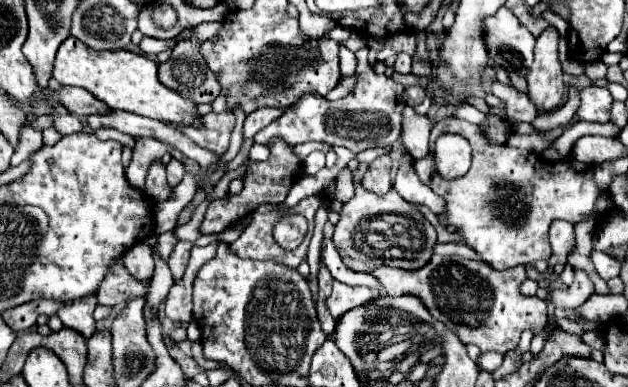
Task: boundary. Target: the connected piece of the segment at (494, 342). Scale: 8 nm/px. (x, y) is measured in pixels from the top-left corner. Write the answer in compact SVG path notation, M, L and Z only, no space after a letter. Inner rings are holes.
M433 256L423 268L417 270L379 266L371 274L379 278L389 296L417 294L433 318L445 322L449 330L461 338L461 342L475 344L481 352L513 350L521 332L543 330L549 314L549 308L543 300L521 294L521 284L527 280L527 270L523 264L499 272L477 260Z

